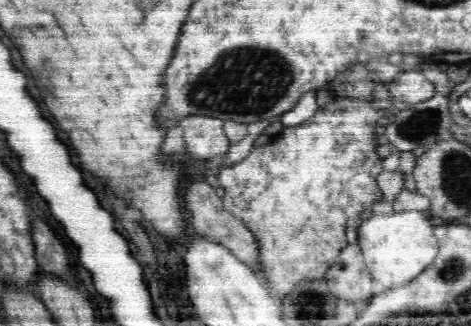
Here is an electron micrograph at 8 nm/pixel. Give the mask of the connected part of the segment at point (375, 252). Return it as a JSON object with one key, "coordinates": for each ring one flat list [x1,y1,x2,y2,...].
{"coordinates":[[403,211,389,214,370,213,364,217,357,229,357,243,363,253,370,275,376,279,374,283,382,283,386,288,396,288,396,285,410,283,414,277,421,275,430,264,434,263,439,252,439,243,433,234,434,225,426,217,431,216,429,213,421,211]]}

